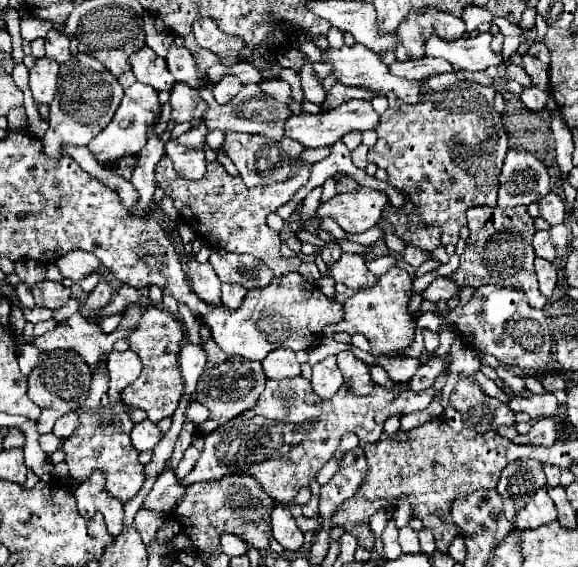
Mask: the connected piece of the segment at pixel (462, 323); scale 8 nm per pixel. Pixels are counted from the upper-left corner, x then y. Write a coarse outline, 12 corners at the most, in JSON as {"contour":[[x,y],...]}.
{"contour":[[479,287],[445,321],[479,353],[537,373],[548,318],[515,287]]}

